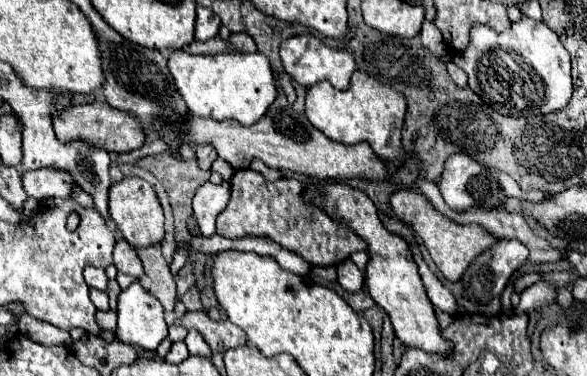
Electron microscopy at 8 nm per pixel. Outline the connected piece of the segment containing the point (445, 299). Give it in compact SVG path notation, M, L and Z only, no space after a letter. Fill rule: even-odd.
M411 244L411 250L413 250L413 256L415 256L415 262L417 262L417 266L419 266L419 274L421 274L421 278L423 278L423 284L425 284L425 288L427 288L427 296L429 296L429 300L437 306L437 308L441 308L443 312L449 312L449 314L457 314L457 300L455 300L455 296L439 282L439 278L425 266L425 262L423 262L423 258L421 258L421 252L419 252L419 248L415 246L415 244Z

